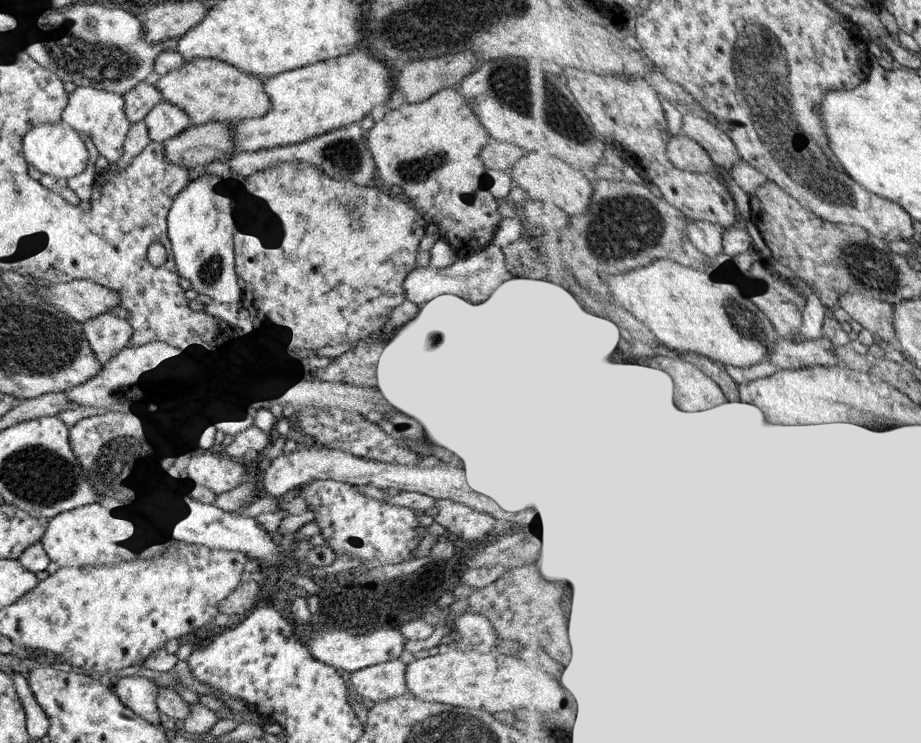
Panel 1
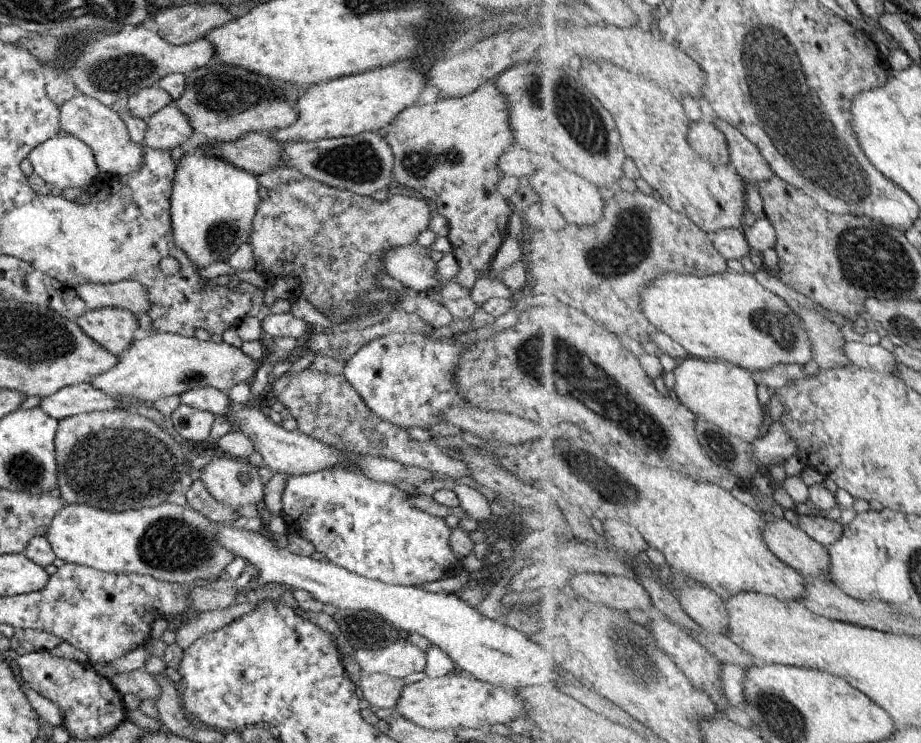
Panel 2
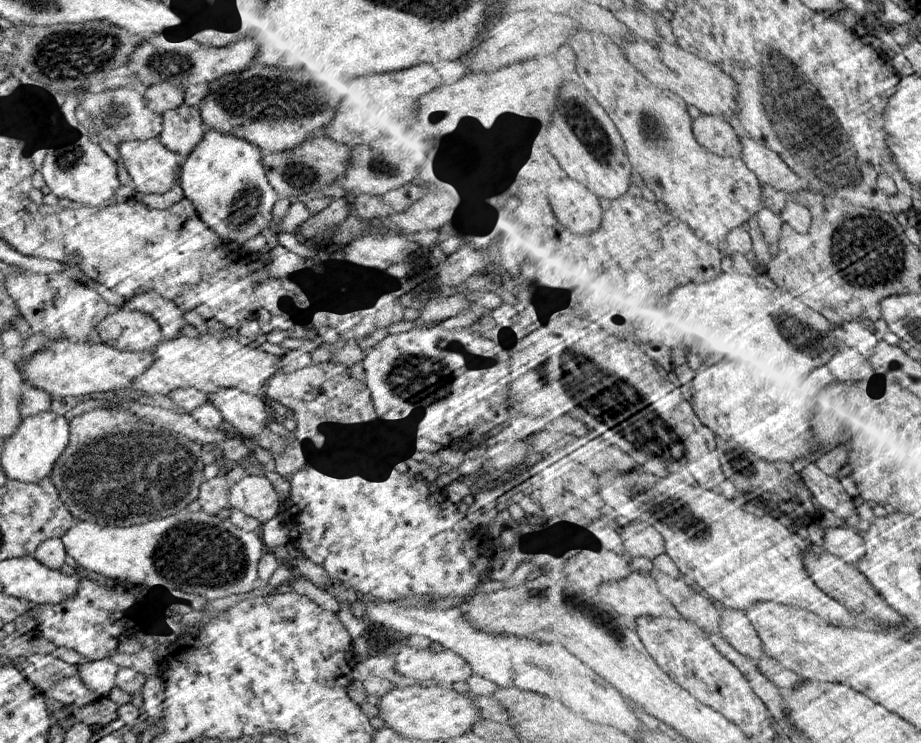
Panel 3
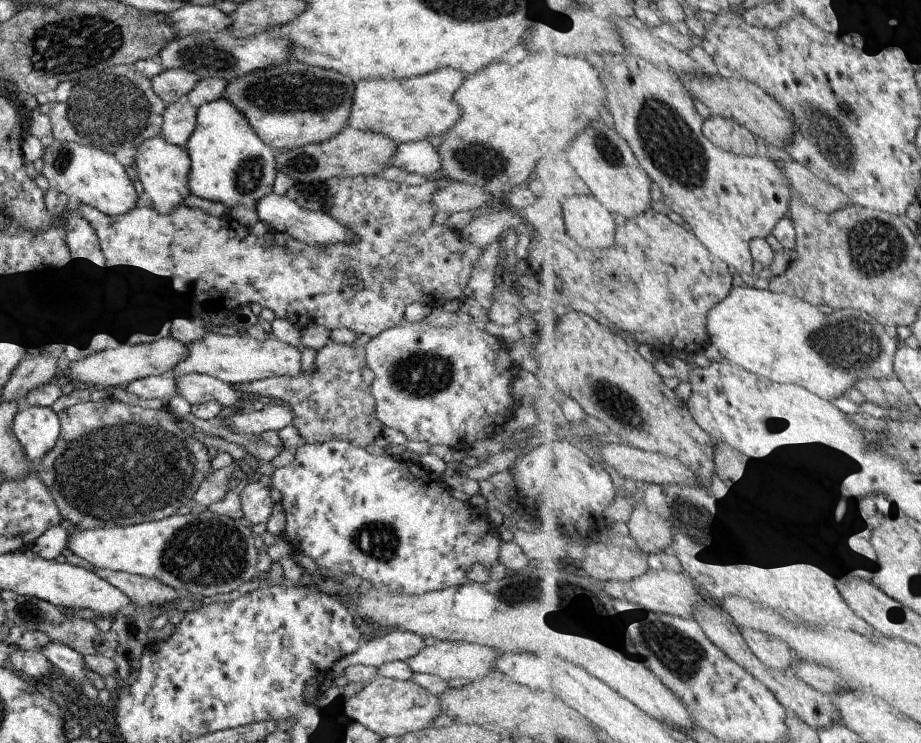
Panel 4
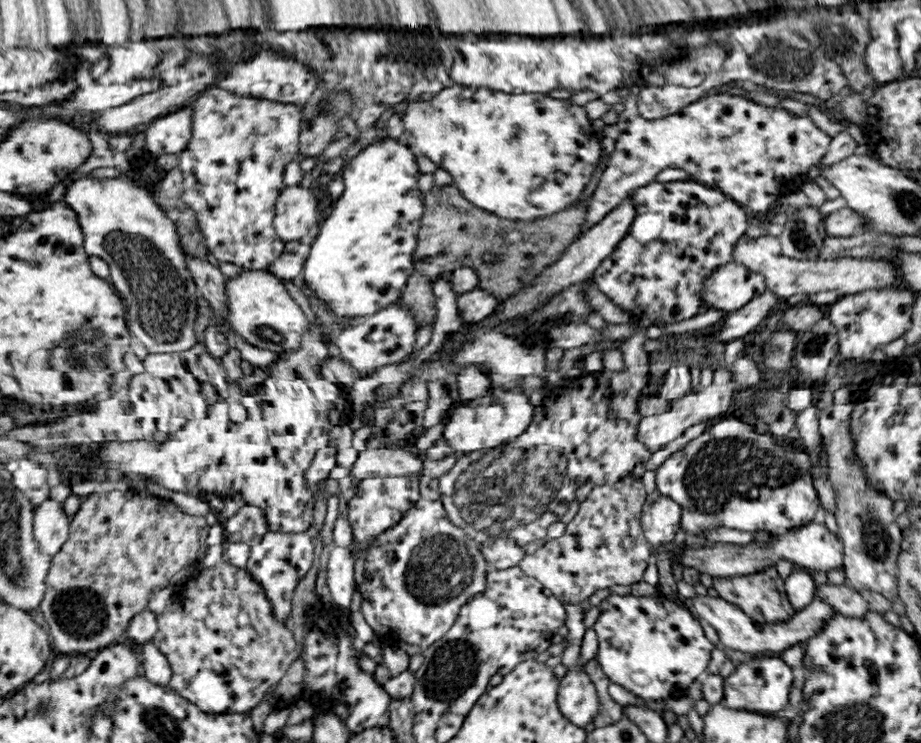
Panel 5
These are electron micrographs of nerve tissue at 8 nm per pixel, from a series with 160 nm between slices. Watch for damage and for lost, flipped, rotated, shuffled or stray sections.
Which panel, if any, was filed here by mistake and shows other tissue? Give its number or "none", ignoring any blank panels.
5

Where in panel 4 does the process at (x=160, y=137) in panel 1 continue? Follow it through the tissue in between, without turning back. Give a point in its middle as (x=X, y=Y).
(x=179, y=118)

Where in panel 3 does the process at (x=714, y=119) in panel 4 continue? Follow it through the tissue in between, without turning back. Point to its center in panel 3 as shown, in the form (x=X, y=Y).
(x=714, y=132)

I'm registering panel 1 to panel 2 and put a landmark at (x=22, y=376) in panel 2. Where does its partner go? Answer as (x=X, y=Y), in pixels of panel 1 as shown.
(x=37, y=382)

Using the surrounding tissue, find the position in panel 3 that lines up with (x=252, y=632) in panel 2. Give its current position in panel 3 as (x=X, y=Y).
(x=259, y=637)

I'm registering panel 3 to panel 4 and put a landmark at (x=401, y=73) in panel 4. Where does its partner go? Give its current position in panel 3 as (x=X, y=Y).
(x=394, y=68)

